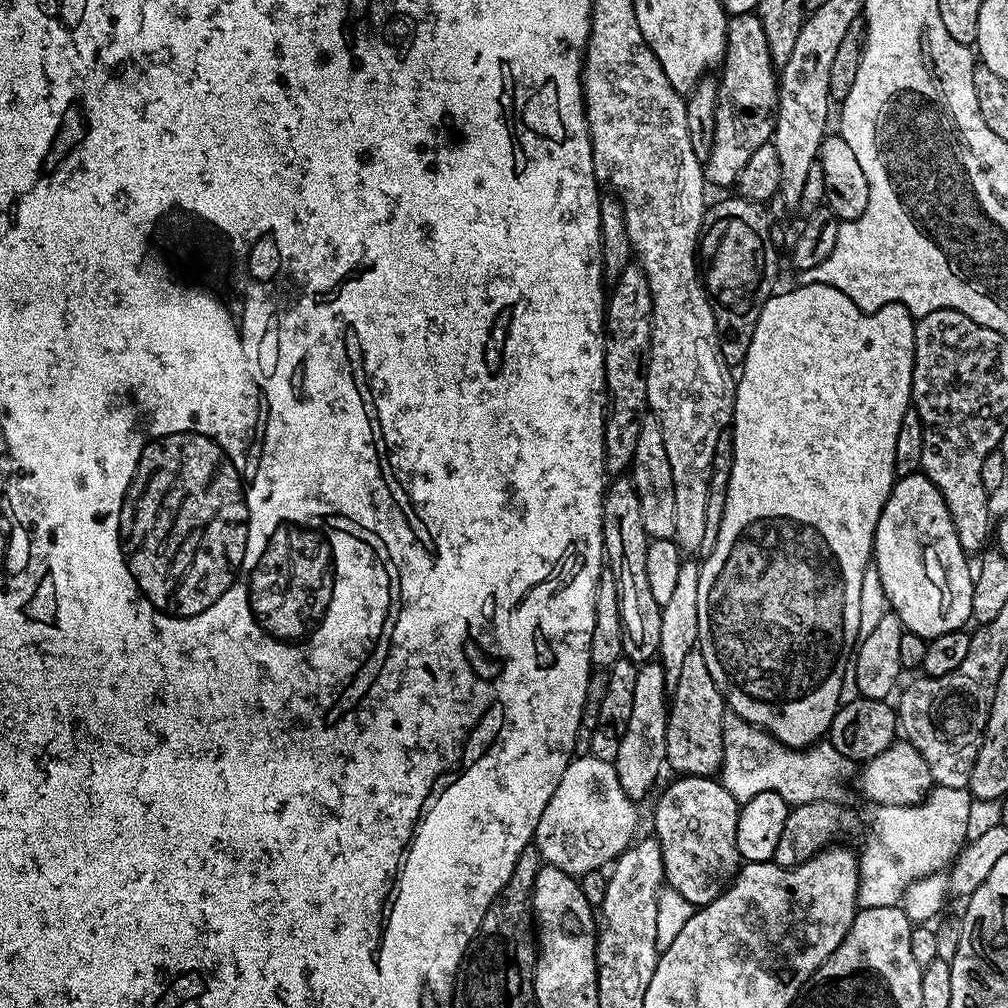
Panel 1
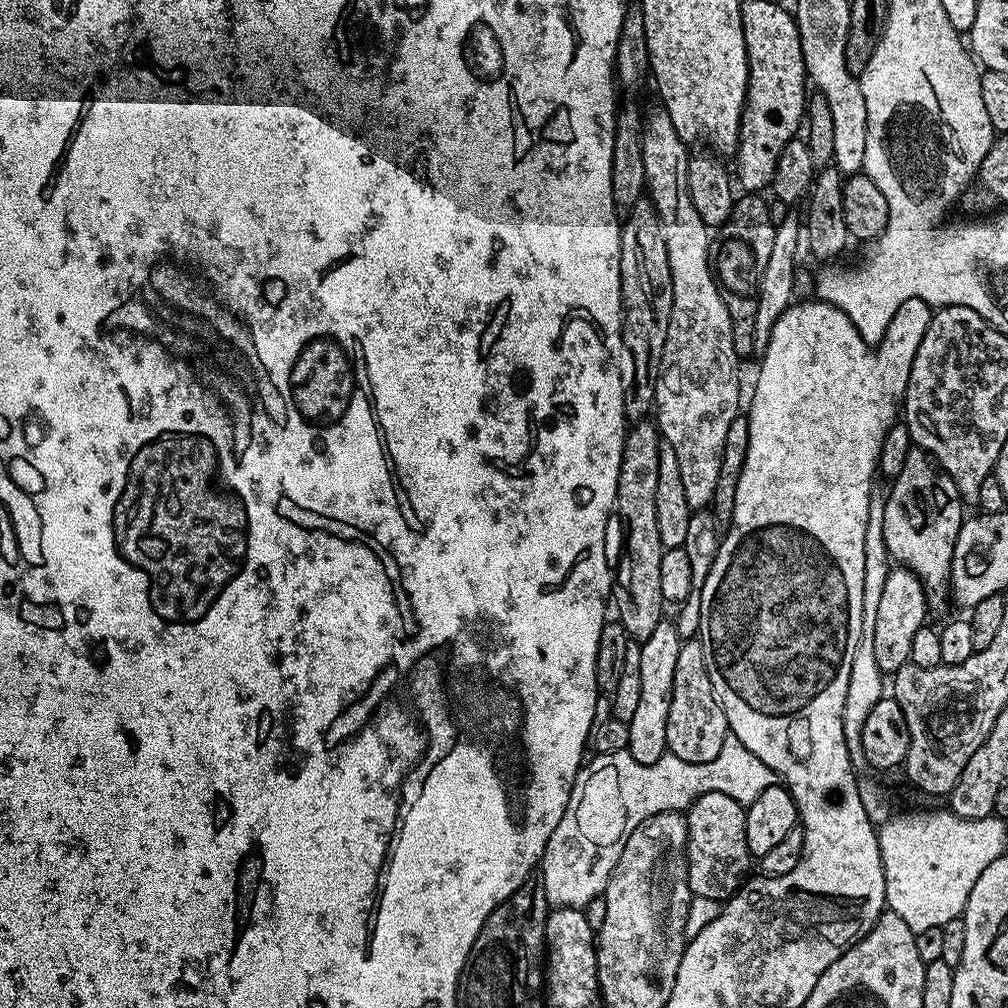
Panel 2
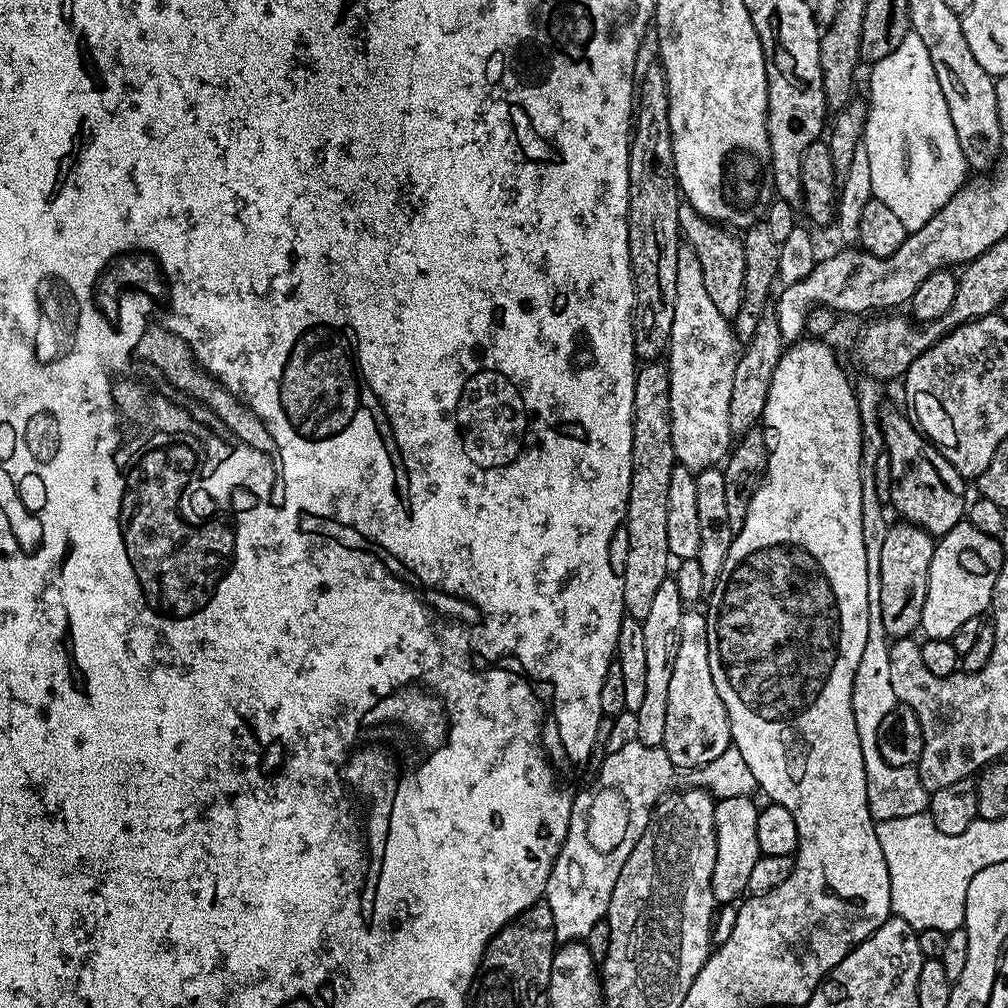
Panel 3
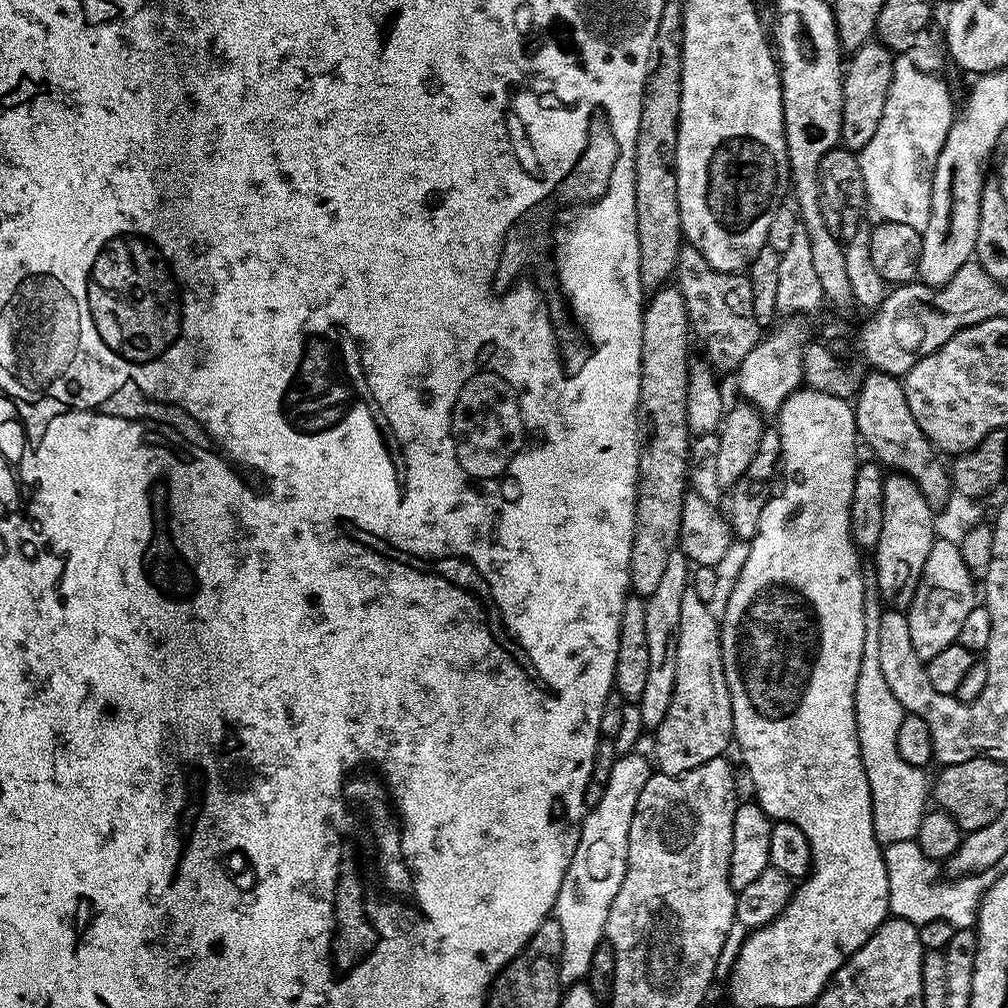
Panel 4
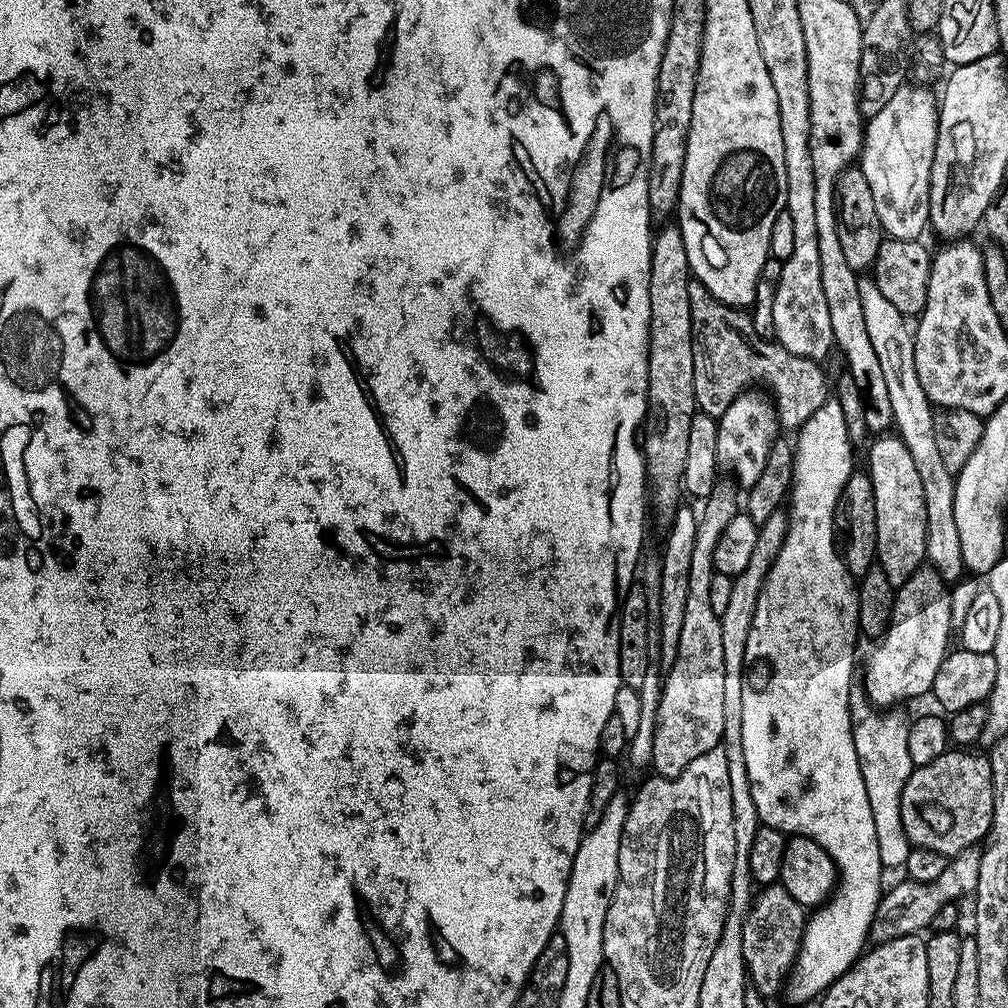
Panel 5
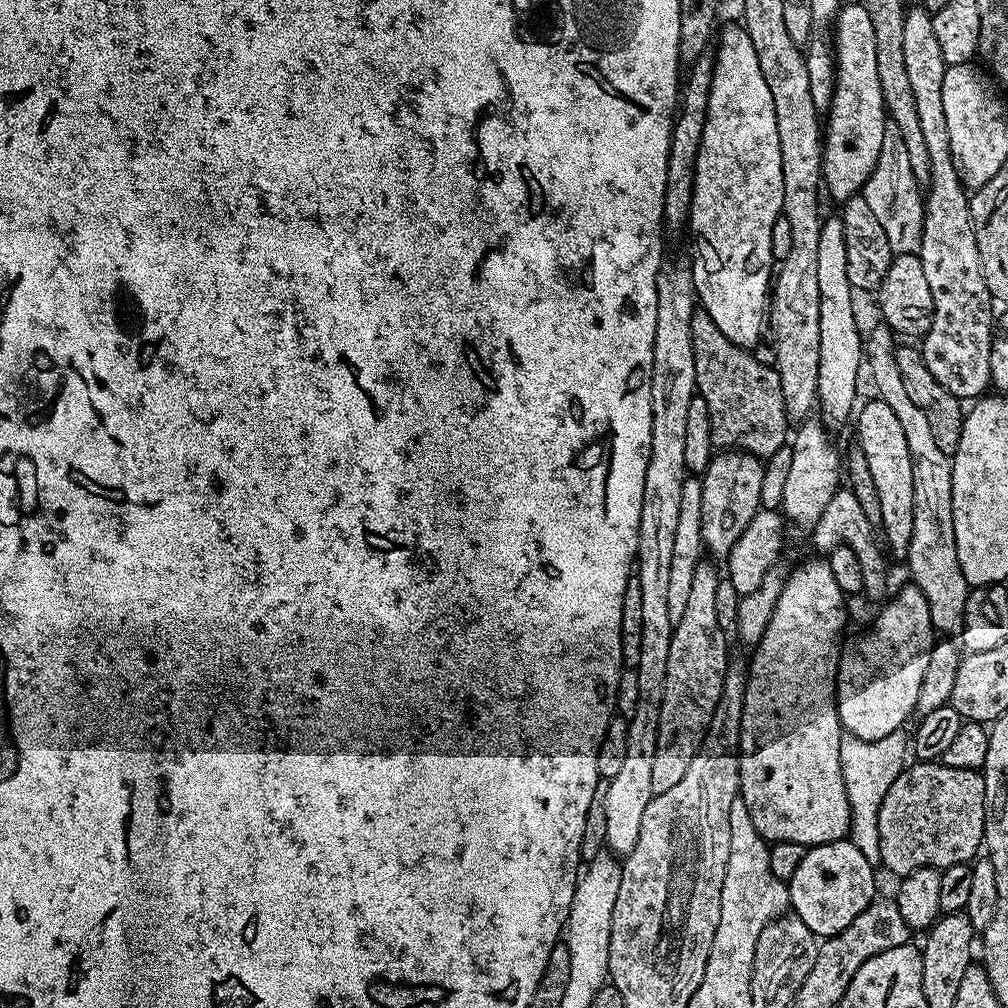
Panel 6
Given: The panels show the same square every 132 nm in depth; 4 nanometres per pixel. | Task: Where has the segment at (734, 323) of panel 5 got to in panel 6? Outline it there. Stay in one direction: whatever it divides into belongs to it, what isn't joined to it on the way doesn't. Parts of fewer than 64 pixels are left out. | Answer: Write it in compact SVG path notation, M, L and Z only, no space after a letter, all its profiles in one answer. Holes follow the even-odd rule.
M703 310L692 313L690 342L694 346L694 374L699 396L706 398L716 450L748 452L767 458L790 440L790 421L782 398L782 382L775 367L764 366L747 348L739 348Z

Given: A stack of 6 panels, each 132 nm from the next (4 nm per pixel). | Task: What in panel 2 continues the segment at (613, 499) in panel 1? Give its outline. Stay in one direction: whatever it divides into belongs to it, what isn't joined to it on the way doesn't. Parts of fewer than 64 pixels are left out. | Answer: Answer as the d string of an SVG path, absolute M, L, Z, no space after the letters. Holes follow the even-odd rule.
M651 419L635 421L627 429L622 450L622 466L618 474L618 490L616 491L615 515L620 515L620 524L624 527L624 557L620 560L620 568L614 572L614 612L618 615L618 623L628 632L633 641L642 642L654 634L654 626L665 619L666 605L662 598L660 567L662 566L662 538L658 535L658 513L654 507L654 494L658 494L658 454L662 437L659 427Z

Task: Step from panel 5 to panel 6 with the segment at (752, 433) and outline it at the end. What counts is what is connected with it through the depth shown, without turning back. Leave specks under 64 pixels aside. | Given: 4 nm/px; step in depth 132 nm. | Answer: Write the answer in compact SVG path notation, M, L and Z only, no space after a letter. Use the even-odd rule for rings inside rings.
M724 450L713 455L712 460L708 463L708 469L703 472L700 480L702 486L702 538L709 557L726 558L730 554L734 542L738 542L738 538L742 538L742 530L746 530L746 526L750 526L750 518L754 518L754 514L761 511L763 473L764 464L761 457L751 456L748 452Z

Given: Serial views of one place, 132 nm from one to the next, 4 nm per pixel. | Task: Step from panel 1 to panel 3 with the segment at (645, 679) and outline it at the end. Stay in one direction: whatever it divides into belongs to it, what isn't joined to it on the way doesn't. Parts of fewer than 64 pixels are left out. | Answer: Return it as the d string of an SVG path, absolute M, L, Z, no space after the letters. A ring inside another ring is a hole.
M669 578L658 586L654 594L654 603L644 619L646 634L646 694L642 698L642 706L635 712L638 718L638 734L636 738L646 746L661 747L666 734L666 694L670 690L670 674L674 674L674 657L678 655L678 634L682 626L682 614L686 605L678 594L675 579Z

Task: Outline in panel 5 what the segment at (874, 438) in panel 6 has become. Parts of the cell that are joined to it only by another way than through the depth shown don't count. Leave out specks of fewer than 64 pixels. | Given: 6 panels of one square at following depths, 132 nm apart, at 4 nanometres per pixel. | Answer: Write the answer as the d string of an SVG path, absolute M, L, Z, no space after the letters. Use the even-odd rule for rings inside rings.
M884 434L872 444L868 452L866 473L872 480L874 505L877 510L877 546L875 563L890 578L892 587L900 588L918 571L926 560L926 494L922 494L922 478L918 478L918 466L910 458L910 450L900 441L899 435Z

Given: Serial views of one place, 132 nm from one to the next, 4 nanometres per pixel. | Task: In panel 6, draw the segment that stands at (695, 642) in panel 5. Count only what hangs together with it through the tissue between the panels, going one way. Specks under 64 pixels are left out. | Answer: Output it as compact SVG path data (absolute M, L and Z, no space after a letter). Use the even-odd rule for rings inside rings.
M701 562L698 570L694 570L694 579L690 589L686 611L682 613L682 622L678 622L672 629L670 638L670 658L666 662L666 686L662 690L662 710L658 718L658 742L652 759L652 773L650 786L652 795L666 794L677 782L682 782L686 770L690 770L690 762L698 754L708 732L710 722L714 718L714 710L720 701L722 686L726 678L726 670L730 663L728 657L728 640L726 629L718 626L718 586L721 573L716 573L712 562Z

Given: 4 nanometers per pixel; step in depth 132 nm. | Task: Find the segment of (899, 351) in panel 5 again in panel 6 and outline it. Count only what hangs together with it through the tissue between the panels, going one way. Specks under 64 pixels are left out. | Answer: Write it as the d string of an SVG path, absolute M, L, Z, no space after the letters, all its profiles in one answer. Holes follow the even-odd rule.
M880 323L872 334L866 337L866 360L871 365L875 381L878 382L880 391L879 399L894 410L898 423L906 434L906 446L910 446L910 462L914 470L914 534L910 538L906 563L912 571L911 583L926 594L926 602L930 606L930 618L933 629L940 634L956 634L964 626L964 611L966 610L966 598L970 591L970 585L962 574L962 566L958 562L958 546L954 542L954 518L952 517L952 457L942 454L934 442L933 431L926 420L926 414L918 406L914 406L913 400L906 394L905 383L898 372L895 362L895 351L898 347L894 339L894 333L885 323Z

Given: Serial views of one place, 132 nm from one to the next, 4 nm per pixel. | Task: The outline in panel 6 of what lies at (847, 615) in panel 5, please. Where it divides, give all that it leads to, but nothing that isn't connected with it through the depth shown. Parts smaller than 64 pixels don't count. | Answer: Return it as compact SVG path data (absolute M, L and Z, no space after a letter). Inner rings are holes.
M839 215L823 217L818 234L818 334L820 335L820 361L818 362L818 412L823 423L835 430L853 415L855 378L858 366L866 356L866 344L854 324L850 278L846 278L846 238L844 221ZM827 559L808 560L801 568L791 569L785 579L784 589L778 598L778 606L774 606L774 614L770 618L770 626L766 626L766 634L762 634L759 644L755 645L752 665L747 665L748 685L744 691L744 709L742 710L742 726L740 727L740 790L739 795L746 802L746 810L750 810L750 819L758 834L769 842L798 842L805 846L825 844L835 840L843 840L849 835L852 826L852 815L846 794L846 782L842 776L842 754L840 753L840 715L836 709L836 668L840 665L842 639L840 631L846 625L846 595L839 589L837 579L828 565Z

